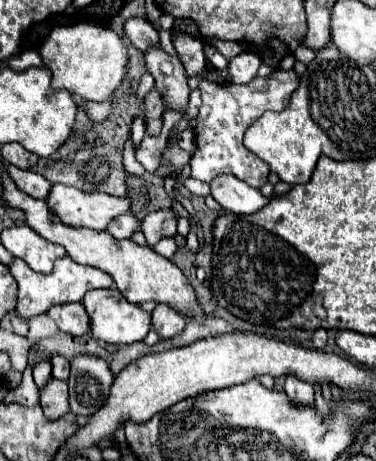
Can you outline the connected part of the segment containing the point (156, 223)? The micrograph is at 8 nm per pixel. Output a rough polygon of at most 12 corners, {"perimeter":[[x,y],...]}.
{"perimeter":[[153,211],[141,219],[149,247],[173,237],[177,215]]}

